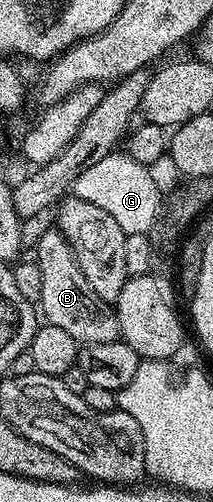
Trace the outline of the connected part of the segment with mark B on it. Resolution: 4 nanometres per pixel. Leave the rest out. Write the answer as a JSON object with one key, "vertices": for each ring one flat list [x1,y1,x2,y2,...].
{"vertices":[[52,228,48,232,44,232,44,236,40,236,40,240,36,243,36,250,38,250,36,261,44,276,44,285,40,292,42,297,41,317,51,326,64,328,64,332,68,332,68,336,72,336,79,344,108,344,119,341,117,309,111,303,100,300,100,296,96,296,96,292,92,292,92,284,88,284,88,280,84,280,84,272,80,270,74,250,62,231]]}

